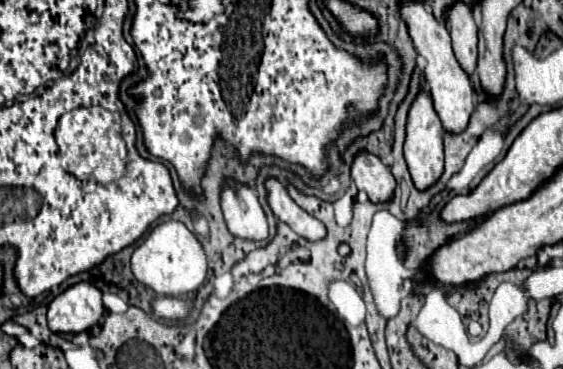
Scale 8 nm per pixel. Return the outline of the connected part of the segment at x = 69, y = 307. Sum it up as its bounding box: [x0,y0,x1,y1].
[47,282,105,334]

